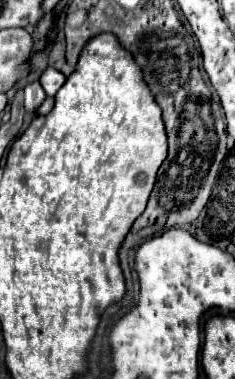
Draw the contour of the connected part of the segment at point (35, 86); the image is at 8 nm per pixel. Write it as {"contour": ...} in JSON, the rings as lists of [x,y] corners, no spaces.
{"contour":[[[32,82],[24,88],[24,108],[30,114],[36,114],[36,108],[40,108],[40,104],[46,100],[46,92],[42,90],[40,82]]]}

